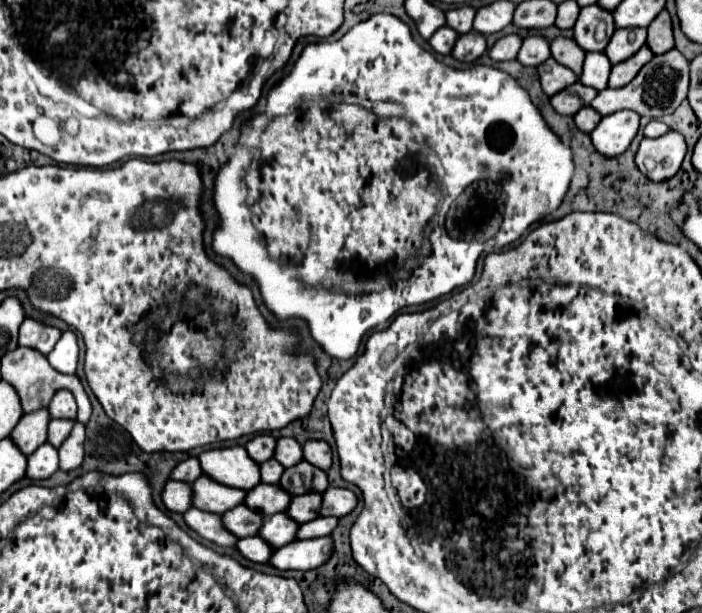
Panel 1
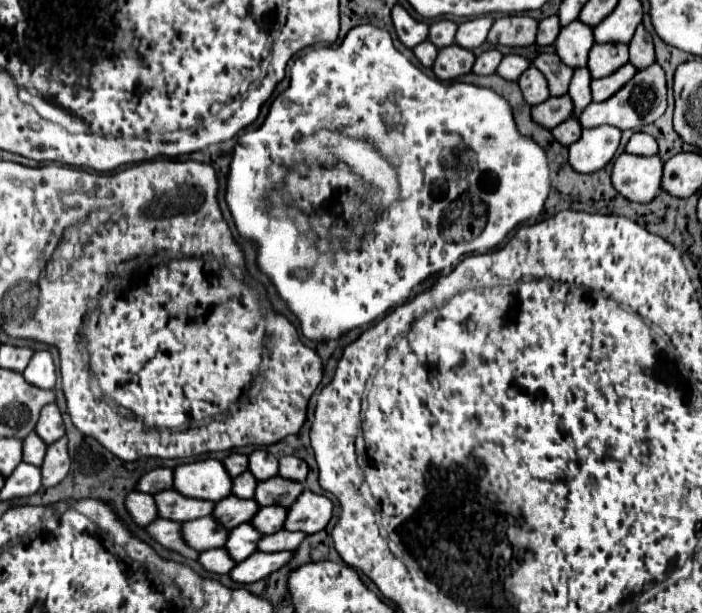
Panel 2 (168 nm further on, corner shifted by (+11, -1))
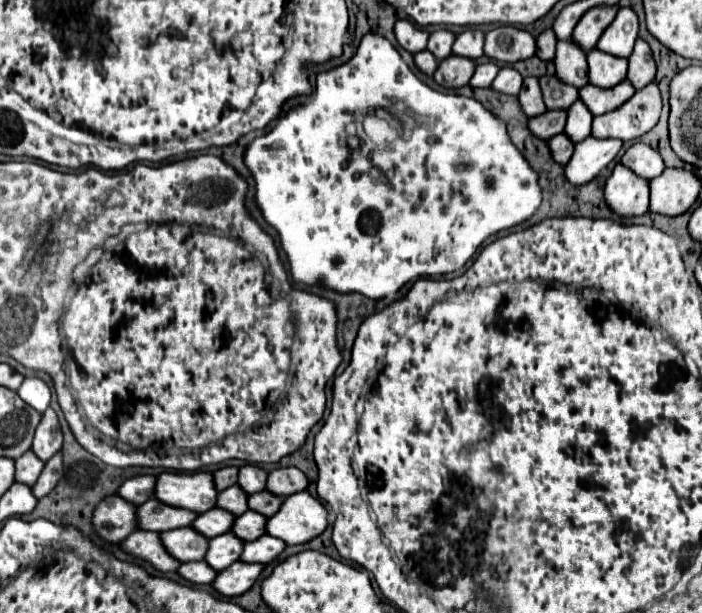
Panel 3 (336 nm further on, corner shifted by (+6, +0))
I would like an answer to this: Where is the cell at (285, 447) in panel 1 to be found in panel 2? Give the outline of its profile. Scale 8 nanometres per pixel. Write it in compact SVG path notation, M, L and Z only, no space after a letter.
M253 451L249 455L249 471L257 481L267 481L277 475L277 459L265 451Z

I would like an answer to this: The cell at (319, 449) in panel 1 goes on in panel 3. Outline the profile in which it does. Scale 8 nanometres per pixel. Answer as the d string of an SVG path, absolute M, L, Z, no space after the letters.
M290 466L290 468L276 468L270 472L268 476L268 484L266 484L266 490L270 490L272 494L276 496L290 496L290 494L296 494L296 492L302 492L306 490L308 486L308 478L302 470Z

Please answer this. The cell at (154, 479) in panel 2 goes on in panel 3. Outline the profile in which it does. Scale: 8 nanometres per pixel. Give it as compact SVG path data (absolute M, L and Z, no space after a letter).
M136 476L136 478L130 478L126 480L116 494L120 494L122 498L126 498L128 502L140 506L144 504L148 498L154 496L154 482L156 482L156 476Z

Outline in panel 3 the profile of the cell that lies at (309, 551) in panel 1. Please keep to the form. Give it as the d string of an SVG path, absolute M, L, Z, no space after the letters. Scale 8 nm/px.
M234 562L230 568L222 570L212 586L224 596L240 596L244 594L262 574L264 564L242 564Z

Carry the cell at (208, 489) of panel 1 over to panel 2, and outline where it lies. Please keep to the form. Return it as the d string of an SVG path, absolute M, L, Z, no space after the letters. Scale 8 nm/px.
M173 489L157 493L153 495L153 499L157 505L157 517L177 523L207 517L213 511L211 501L193 501L189 497L181 497L179 493L173 493Z

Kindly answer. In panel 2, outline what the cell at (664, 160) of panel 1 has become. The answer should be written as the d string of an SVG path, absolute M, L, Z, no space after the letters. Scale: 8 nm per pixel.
M621 153L613 165L611 183L619 195L633 203L649 203L659 191L663 163L659 155L633 157Z

